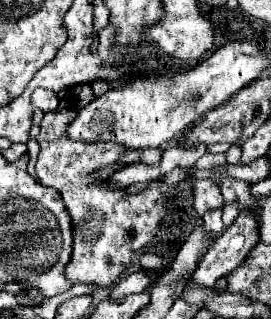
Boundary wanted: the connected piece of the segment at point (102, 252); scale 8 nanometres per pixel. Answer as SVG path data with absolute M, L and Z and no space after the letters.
M85 87L79 93L77 107L73 111L49 113L49 121L43 117L37 135L41 151L35 169L43 185L55 187L61 193L63 203L75 223L73 257L67 265L67 277L73 283L95 283L99 287L109 287L129 273L137 253L155 237L165 217L165 199L157 183L149 183L143 193L127 197L125 189L109 191L107 181L97 181L91 177L93 169L117 161L125 149L117 143L71 143L65 137L67 123L75 119L77 111L85 107L89 99L95 99L95 95L91 95L91 87Z

